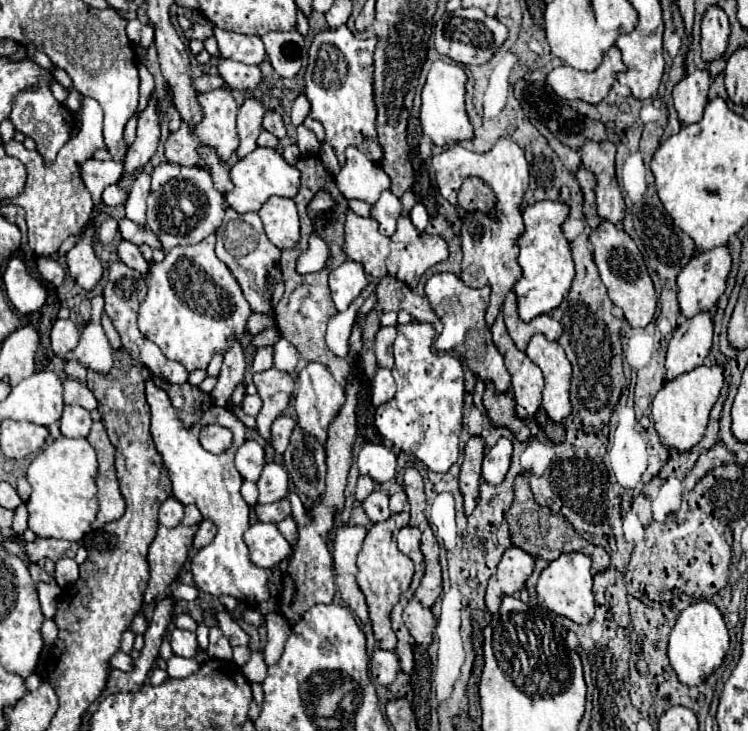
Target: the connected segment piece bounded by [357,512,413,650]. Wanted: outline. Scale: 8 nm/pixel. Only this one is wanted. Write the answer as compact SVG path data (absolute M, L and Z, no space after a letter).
M399 512L399 514L393 514L385 522L373 524L373 528L367 532L363 548L357 556L357 568L359 568L357 582L359 582L359 588L363 590L367 606L369 606L369 618L373 624L377 646L383 650L395 650L397 638L391 630L391 608L399 602L401 592L405 592L409 588L409 582L413 578L411 558L401 554L397 548L397 532L401 530L401 526L407 526L407 524L409 524L409 512Z

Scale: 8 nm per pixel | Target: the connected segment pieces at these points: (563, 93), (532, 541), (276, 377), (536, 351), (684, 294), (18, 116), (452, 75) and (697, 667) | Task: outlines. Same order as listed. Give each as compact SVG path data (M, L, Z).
M613 46L601 66L593 72L581 72L571 66L559 66L547 74L547 84L563 100L585 100L589 104L599 104L611 90L615 76L625 72L627 66L621 60L621 50Z
M519 474L515 478L513 490L515 490L515 500L509 510L509 530L511 530L511 540L517 548L529 552L531 556L541 556L549 562L559 558L563 552L583 552L593 560L593 570L603 572L609 566L609 554L605 552L603 546L595 546L595 544L587 542L585 538L581 538L575 532L575 528L561 514L555 514L551 508L539 506L533 500L533 494L529 488L529 478L525 474Z
M265 370L253 375L253 383L257 386L257 394L263 400L263 408L257 416L257 432L271 442L271 424L281 416L287 408L289 398L293 394L295 380L289 374L281 374L279 370Z
M543 334L531 338L527 346L527 356L535 362L545 376L543 388L543 408L553 422L561 422L571 414L569 386L571 386L571 366L565 356L565 350L547 340Z
M717 246L713 250L701 250L697 252L687 264L685 268L679 272L677 276L677 288L679 288L679 306L681 306L681 314L685 318L701 312L701 310L709 310L717 304L719 296L725 292L727 286L727 276L731 272L731 252L729 246Z
M23 90L21 94L17 94L17 98L13 100L13 110L11 110L11 122L15 126L15 130L23 132L25 136L31 136L37 142L37 152L45 158L45 162L53 162L53 158L57 156L57 152L61 150L61 146L69 140L69 132L73 128L73 116L69 114L69 110L59 104L51 90Z
M443 60L433 62L421 92L423 104L421 104L419 120L421 120L423 134L429 136L435 146L447 146L453 142L473 138L473 124L469 122L465 110L465 84L467 84L467 74L455 62L443 62Z
M701 600L687 606L679 614L669 636L667 654L673 670L677 672L677 678L687 686L695 686L701 684L707 676L711 676L721 666L727 650L729 650L729 632L719 608L713 602Z

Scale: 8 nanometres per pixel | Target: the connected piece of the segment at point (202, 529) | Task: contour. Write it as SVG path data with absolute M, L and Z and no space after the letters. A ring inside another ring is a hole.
M203 520L199 524L199 530L197 530L195 538L193 538L193 550L199 550L199 548L207 546L215 538L215 534L217 534L217 526L211 520Z

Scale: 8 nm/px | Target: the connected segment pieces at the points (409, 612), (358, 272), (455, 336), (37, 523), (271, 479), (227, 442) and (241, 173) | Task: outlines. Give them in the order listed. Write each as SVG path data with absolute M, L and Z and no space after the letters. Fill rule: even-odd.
M411 598L403 610L403 620L415 642L427 648L433 640L433 632L437 626L433 612L429 608L423 608L417 598Z
M347 260L329 274L329 288L339 312L347 310L349 304L367 288L369 280L363 270L363 264Z
M439 272L433 274L425 284L425 294L431 300L433 310L443 320L443 330L435 342L437 350L459 354L469 370L473 370L483 380L491 380L495 384L497 392L505 392L511 388L511 374L503 362L501 352L493 344L493 336L489 334L489 326L485 324L485 310L489 306L489 294L491 288L469 288L457 274L451 272Z
M61 436L49 444L27 468L27 480L33 488L27 510L29 528L43 538L63 538L69 542L81 542L83 534L91 530L97 516L97 454L85 438Z
M269 462L261 472L257 488L259 488L259 502L261 504L271 504L271 502L285 498L287 492L289 492L287 470L281 464Z
M207 424L201 428L199 442L205 450L209 450L213 454L221 454L233 446L233 434L219 424Z
M255 148L249 156L237 160L231 168L231 180L235 184L233 192L227 194L227 204L239 214L257 212L271 196L295 198L301 186L301 172L297 166L285 162L285 158L275 148Z

